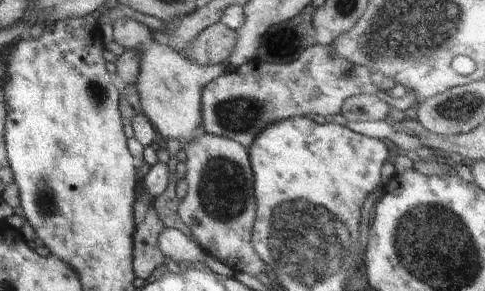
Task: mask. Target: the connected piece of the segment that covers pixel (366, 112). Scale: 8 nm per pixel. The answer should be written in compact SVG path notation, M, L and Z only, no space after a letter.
M375 95L349 96L339 112L348 122L384 121L390 105Z

